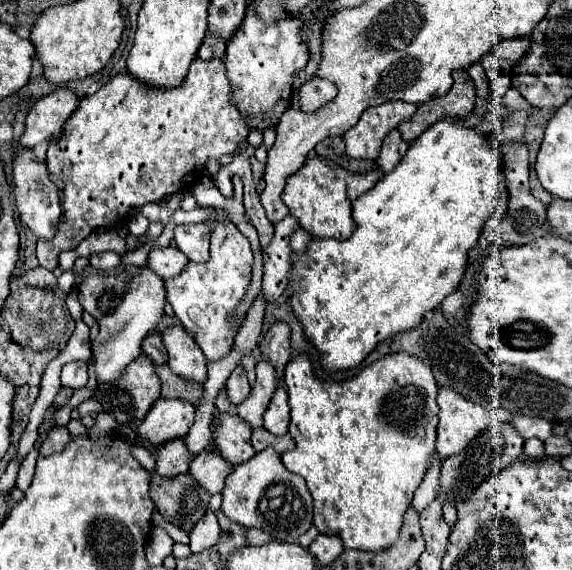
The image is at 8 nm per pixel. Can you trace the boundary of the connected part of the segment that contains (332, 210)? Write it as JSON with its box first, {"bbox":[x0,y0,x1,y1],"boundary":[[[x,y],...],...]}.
{"bbox":[282,158,382,240],"boundary":[[[322,158],[306,160],[300,172],[288,176],[288,184],[284,186],[282,200],[288,206],[290,214],[298,220],[300,228],[304,228],[312,238],[338,238],[346,240],[354,232],[352,220],[352,202],[368,192],[376,180],[382,178],[380,170],[370,174],[350,174],[334,162],[326,162]]]}

